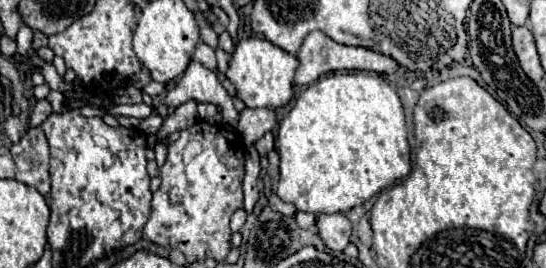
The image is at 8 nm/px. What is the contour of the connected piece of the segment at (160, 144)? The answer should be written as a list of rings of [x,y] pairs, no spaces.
[[[185,102],[181,106],[175,108],[173,114],[169,114],[161,128],[157,130],[155,134],[155,160],[157,160],[157,166],[161,166],[167,158],[167,136],[175,130],[185,130],[187,126],[191,126],[197,118],[197,104],[195,102]]]

